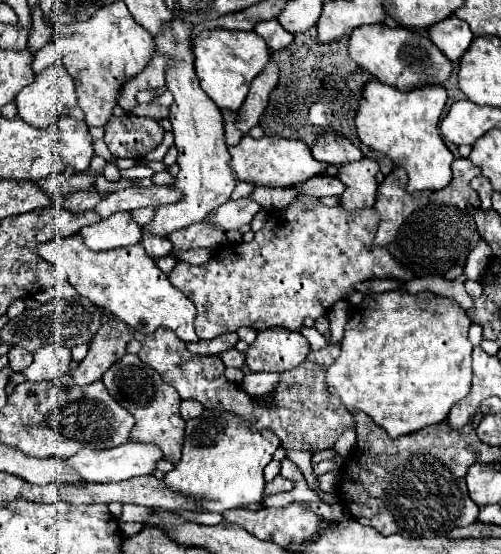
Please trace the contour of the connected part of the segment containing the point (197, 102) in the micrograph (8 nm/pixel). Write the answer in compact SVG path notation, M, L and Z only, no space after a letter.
M172 18L170 22L166 22L162 26L162 32L154 36L156 52L170 56L170 64L166 66L166 88L174 94L174 104L170 106L170 122L176 138L178 166L180 166L174 186L184 192L184 198L180 202L160 206L150 226L144 228L144 232L156 234L156 236L168 236L170 232L186 228L188 224L202 222L214 208L230 200L230 194L238 182L232 168L228 166L230 154L224 140L222 112L200 88L198 78L194 74L190 36L192 36L192 24L178 18Z

